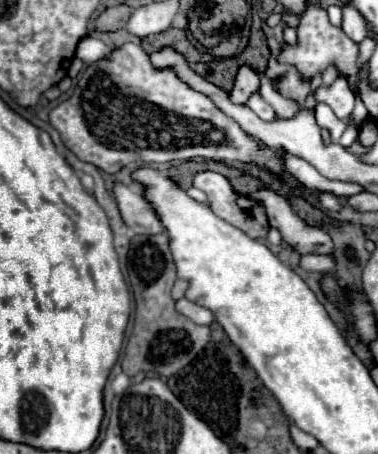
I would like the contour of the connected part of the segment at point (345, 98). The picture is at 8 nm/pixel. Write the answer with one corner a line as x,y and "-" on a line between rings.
338,76
330,86
320,84
314,90
314,98
316,98
316,102
328,104
338,118
346,118
354,110
354,98
356,96
354,96
348,80
344,76

